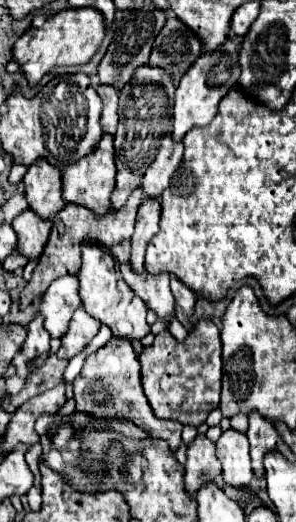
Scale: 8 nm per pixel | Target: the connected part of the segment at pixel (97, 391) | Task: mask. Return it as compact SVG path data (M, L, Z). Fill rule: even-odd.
M111 338L103 348L89 354L85 358L81 374L73 382L73 398L75 398L75 412L87 412L95 420L127 420L145 430L151 438L161 438L169 444L171 452L177 452L181 446L181 430L179 422L159 420L141 388L141 364L137 354L131 348L131 342L121 338Z

